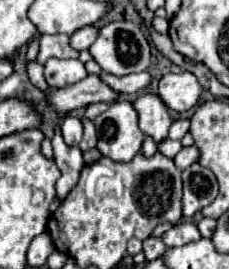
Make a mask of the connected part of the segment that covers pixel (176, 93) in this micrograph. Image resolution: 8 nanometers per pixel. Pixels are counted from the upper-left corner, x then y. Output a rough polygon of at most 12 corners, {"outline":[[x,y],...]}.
{"outline":[[189,71],[159,79],[159,97],[183,113],[197,105],[201,85]]}

